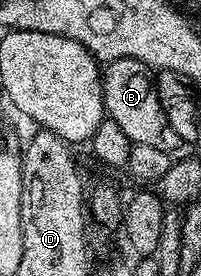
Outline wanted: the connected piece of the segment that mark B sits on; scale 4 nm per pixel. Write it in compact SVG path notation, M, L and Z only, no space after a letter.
M122 58L111 61L103 69L104 81L104 111L107 119L118 122L133 144L154 146L169 154L175 153L176 147L181 147L180 135L170 126L166 114L162 110L162 102L156 93L156 81L153 69L147 68L134 58Z

